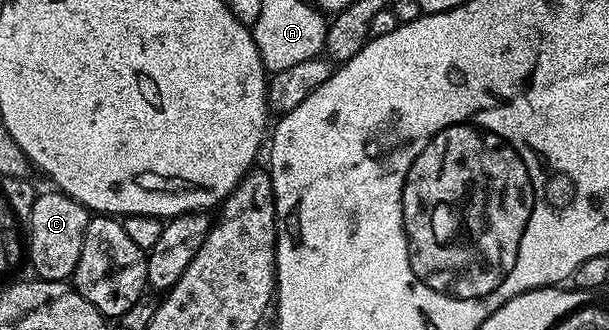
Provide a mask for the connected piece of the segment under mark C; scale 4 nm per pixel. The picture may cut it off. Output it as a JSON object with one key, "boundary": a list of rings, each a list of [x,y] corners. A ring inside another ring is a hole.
{"boundary":[[[56,190],[42,191],[31,205],[30,218],[27,221],[27,260],[33,263],[33,268],[42,280],[68,281],[72,277],[75,266],[79,262],[79,250],[83,250],[83,234],[87,230],[87,222],[91,218],[88,208],[84,208],[75,198]]]}

